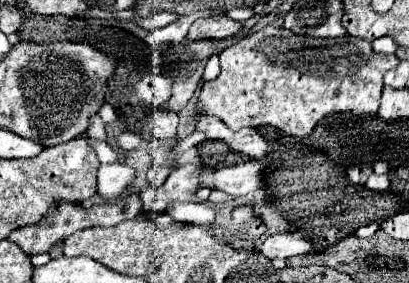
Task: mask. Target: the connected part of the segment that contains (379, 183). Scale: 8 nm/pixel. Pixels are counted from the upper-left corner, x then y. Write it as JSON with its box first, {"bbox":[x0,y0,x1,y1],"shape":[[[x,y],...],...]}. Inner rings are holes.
{"bbox":[365,175,389,191],"shape":[[[371,175],[365,183],[367,189],[373,189],[373,191],[385,191],[389,187],[389,177],[387,175]]]}

